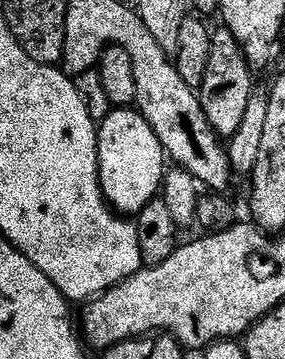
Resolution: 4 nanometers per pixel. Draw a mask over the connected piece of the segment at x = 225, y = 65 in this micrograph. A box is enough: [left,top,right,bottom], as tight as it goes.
[200,26,256,138]

